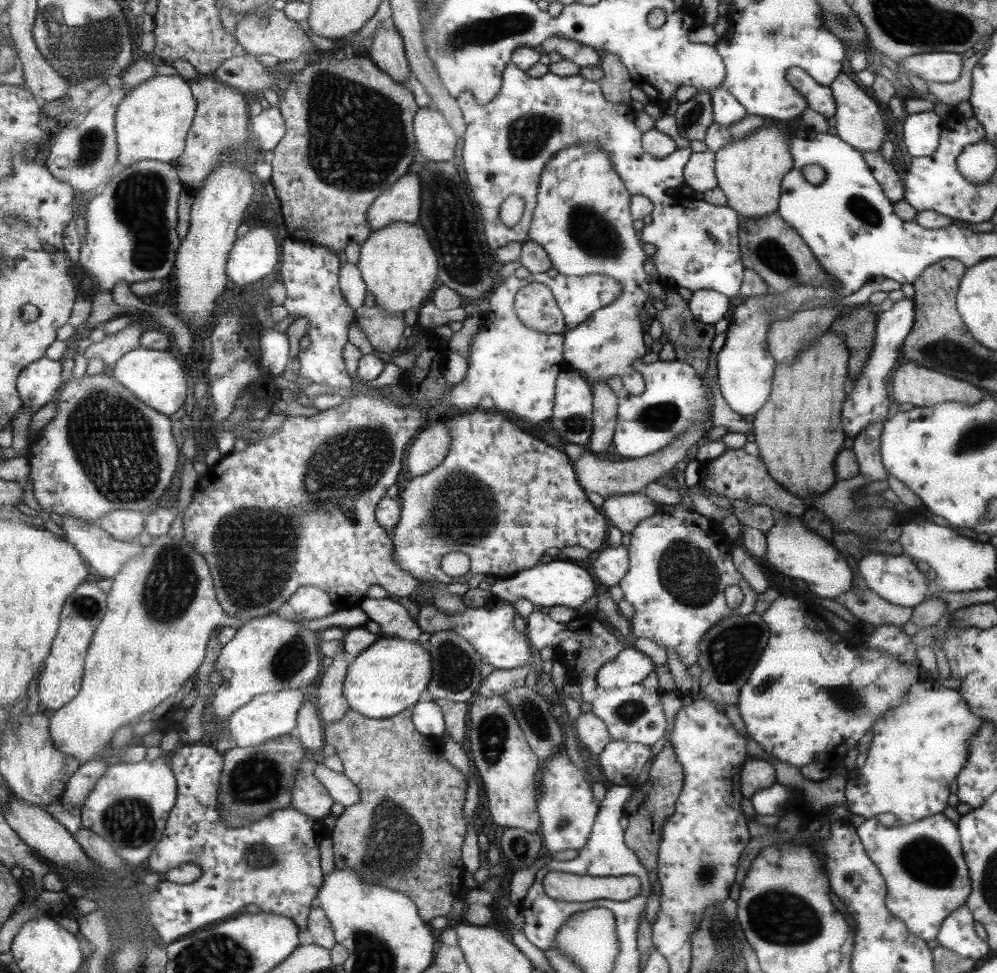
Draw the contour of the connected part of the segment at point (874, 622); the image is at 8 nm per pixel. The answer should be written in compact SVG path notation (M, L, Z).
M856 575L853 576L852 583L853 586L834 601L845 606L855 618L863 623L868 622L873 627L902 626L910 620L912 608L887 603L861 584L861 580Z

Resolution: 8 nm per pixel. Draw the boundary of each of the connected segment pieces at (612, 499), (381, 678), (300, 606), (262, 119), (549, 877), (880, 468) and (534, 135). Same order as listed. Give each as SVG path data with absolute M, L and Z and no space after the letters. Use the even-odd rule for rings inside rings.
M643 492L616 494L604 499L602 512L608 516L610 526L623 534L631 534L644 518L656 512L657 504Z
M387 636L377 641L364 650L359 657L352 659L344 684L344 693L350 708L358 710L369 718L382 719L396 717L408 707L414 707L421 700L421 694L428 690L434 676L431 655L426 645L414 640Z
M313 586L302 587L289 600L289 605L297 618L302 620L327 618L339 610L327 592Z
M270 107L250 118L251 132L264 151L274 151L285 138L288 127L278 107Z
M548 872L542 880L548 897L567 902L613 901L635 898L640 891L637 876L579 876L566 872Z
M883 422L867 425L858 435L854 436L852 451L855 453L859 473L870 482L886 480L885 469L880 455L880 436Z
M511 63L505 70L505 90L501 90L501 96L497 96L495 101L489 102L489 105L479 105L473 92L465 92L456 99L463 111L463 119L467 123L462 146L464 171L473 190L477 190L475 196L479 198L477 202L481 206L479 209L481 209L483 225L485 225L486 240L493 250L503 248L509 243L526 243L530 240L536 193L540 187L540 174L544 166L560 150L592 142L608 154L612 169L620 175L625 191L629 192L630 196L640 195L653 202L653 212L649 214L651 222L647 225L640 225L640 239L648 247L650 261L655 266L655 272L662 283L667 287L686 288L691 292L701 289L716 290L728 299L739 297L744 266L740 261L738 249L738 214L726 204L713 206L703 200L678 194L679 186L684 185L685 163L692 153L689 145L664 158L653 158L641 152L642 146L639 138L642 133L633 124L631 106L623 105L623 102L617 102L617 104L608 102L604 98L601 84L598 81L589 82L580 75L561 78L550 72L540 78L529 78L527 72ZM513 194L525 199L526 211L521 222L515 228L509 228L500 219L500 210L503 202Z

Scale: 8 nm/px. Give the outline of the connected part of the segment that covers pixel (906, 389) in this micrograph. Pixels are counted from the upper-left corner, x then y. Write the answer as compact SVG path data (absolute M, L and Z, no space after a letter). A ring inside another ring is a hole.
M910 360L901 364L891 373L893 378L891 394L893 402L901 404L909 402L914 407L935 406L943 402L961 402L964 404L977 404L981 400L981 392L971 386L971 383L963 382L961 379L950 377L946 374L939 374L935 370L929 370Z

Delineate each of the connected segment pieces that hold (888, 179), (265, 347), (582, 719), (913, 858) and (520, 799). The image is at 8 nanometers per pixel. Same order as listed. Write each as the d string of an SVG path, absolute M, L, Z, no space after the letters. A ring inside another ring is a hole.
M864 152L863 159L883 188L884 195L893 203L903 199L904 188L891 163L887 163L879 152Z
M265 329L261 332L259 338L261 350L261 364L266 371L273 376L279 376L281 372L285 372L290 368L291 344L289 344L289 336L277 330Z
M579 713L574 720L576 742L583 744L590 757L596 756L609 744L611 735L600 718L593 713Z
M941 813L932 814L911 824L895 824L893 827L885 827L875 817L871 817L865 819L855 829L864 846L865 854L872 859L872 863L883 877L886 886L887 910L893 910L893 914L897 914L897 918L904 922L908 931L917 935L917 938L925 941L935 939L940 930L941 921L945 920L958 906L965 904L969 894L968 866L963 864L964 856L961 856L960 836L957 836L955 824Z
M479 694L471 702L469 716L469 730L467 734L470 742L470 751L474 764L484 782L488 808L497 825L505 828L521 828L527 832L537 832L540 826L539 812L535 812L535 800L539 797L537 772L539 772L539 760L535 758L535 751L529 744L525 731L516 719L512 706L504 699L504 695L493 698L483 698Z

